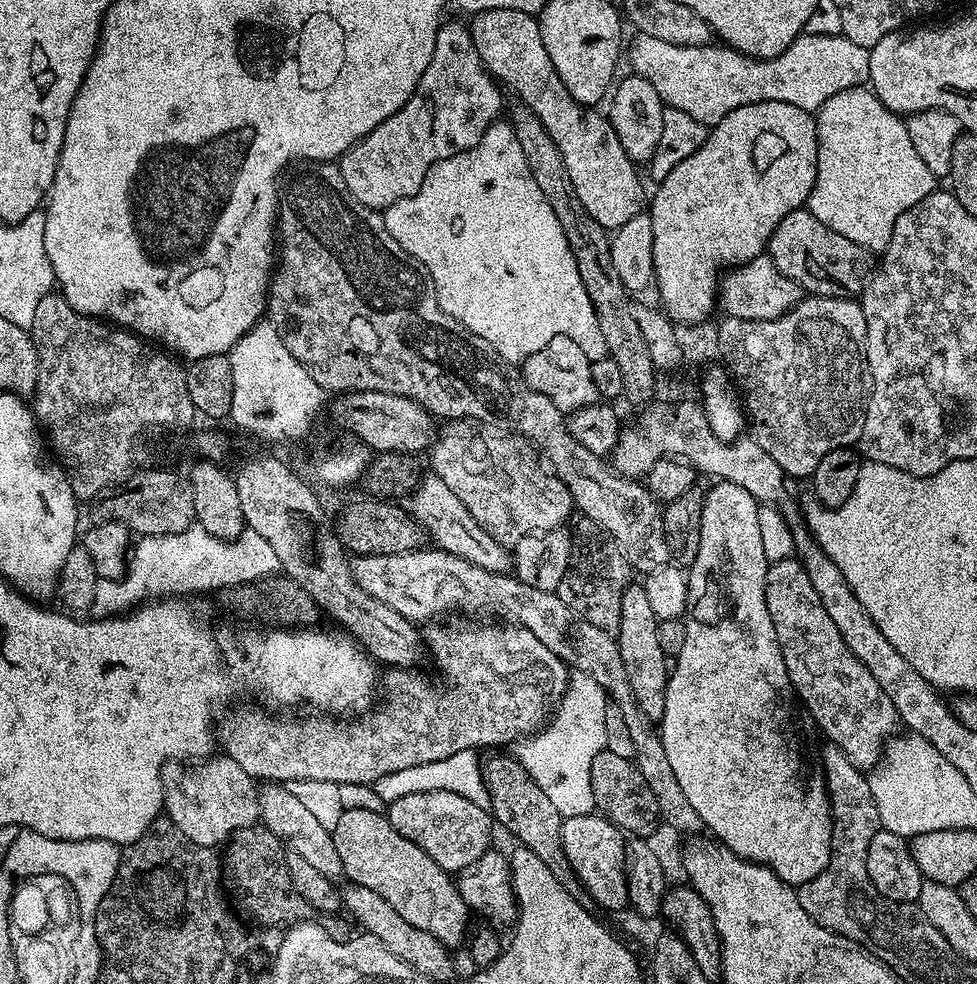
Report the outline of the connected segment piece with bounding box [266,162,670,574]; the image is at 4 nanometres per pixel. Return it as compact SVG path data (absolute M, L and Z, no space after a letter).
M308 162L300 168L288 180L288 185L283 185L282 191L278 196L278 270L273 271L268 286L268 303L266 305L266 320L278 330L278 338L282 338L282 346L294 354L294 358L318 382L318 386L328 394L343 394L345 392L365 392L366 390L378 390L386 394L398 394L402 398L410 398L418 402L433 417L440 418L445 416L445 421L471 420L473 422L488 422L491 416L497 416L504 424L509 424L513 433L519 434L525 441L537 444L544 451L546 459L552 463L551 471L556 479L562 481L568 488L568 493L572 496L572 503L575 511L581 517L594 521L598 527L604 531L608 539L616 543L620 549L622 558L626 558L629 569L638 570L637 573L643 574L650 570L658 570L658 566L669 563L670 557L666 546L666 534L664 533L664 513L661 505L648 493L647 487L639 479L629 479L627 476L620 475L613 470L601 457L595 456L586 446L582 446L569 433L566 423L565 413L560 411L558 406L546 394L538 394L538 390L530 387L523 378L516 376L511 367L501 360L499 354L482 338L478 338L470 330L466 330L450 314L442 310L436 301L436 292L432 288L432 279L428 277L428 271L418 263L394 238L390 238L390 230L386 230L384 217L377 209L362 206L346 190L346 182L342 182L340 169L332 162Z

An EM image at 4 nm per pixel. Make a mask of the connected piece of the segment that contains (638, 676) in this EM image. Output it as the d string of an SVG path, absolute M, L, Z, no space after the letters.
M632 582L624 589L618 601L620 629L615 632L616 645L626 665L626 678L630 678L630 690L646 718L659 722L664 709L664 691L668 685L669 657L664 656L658 642L658 621L650 602L646 599L643 583Z

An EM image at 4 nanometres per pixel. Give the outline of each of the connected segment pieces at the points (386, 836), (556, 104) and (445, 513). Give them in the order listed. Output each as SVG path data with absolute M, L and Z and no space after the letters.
M345 807L338 819L338 824L331 831L333 836L335 849L338 850L338 857L342 862L343 875L347 877L353 884L361 884L366 886L366 890L374 890L374 894L386 898L386 902L390 902L390 906L394 906L394 910L398 910L398 914L402 914L402 918L406 918L406 922L410 922L410 926L418 926L418 930L426 930L426 934L434 934L434 938L438 938L438 942L442 942L445 948L456 950L460 943L465 943L466 934L464 931L468 928L468 916L470 917L470 909L466 901L460 897L460 891L456 889L456 881L446 870L442 870L442 866L438 866L438 862L434 862L434 858L430 858L430 854L426 854L426 850L422 850L418 846L414 846L414 842L410 842L410 838L402 838L402 834L398 834L398 830L394 830L394 826L390 826L387 815L383 811L375 812L372 808L350 808Z
M486 10L471 17L470 31L484 69L505 89L508 87L519 103L530 106L546 134L554 140L554 146L558 146L558 154L566 162L566 174L570 174L570 186L574 186L578 202L586 206L586 214L598 226L615 230L645 211L646 192L644 196L637 165L622 150L622 142L618 142L618 134L614 134L607 115L578 103L570 90L566 90L562 78L558 78L558 70L554 70L554 62L550 62L550 54L546 54L539 19L522 10Z
M424 474L420 477L420 483L412 489L410 493L410 511L413 518L419 522L426 533L427 539L443 552L454 554L474 566L478 566L487 572L502 572L505 574L513 571L512 553L505 545L499 544L498 541L478 522L474 522L474 514L462 506L462 502L454 495L454 490L442 482L434 474Z

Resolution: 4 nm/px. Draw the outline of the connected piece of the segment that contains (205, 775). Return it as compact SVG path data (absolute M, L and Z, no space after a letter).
M213 754L199 762L165 764L162 790L167 819L182 830L185 838L203 848L223 845L229 836L260 820L257 781L238 762L223 754Z

